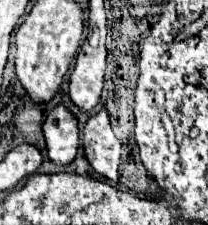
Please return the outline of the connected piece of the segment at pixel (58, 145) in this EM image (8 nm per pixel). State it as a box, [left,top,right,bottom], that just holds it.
[44,105,78,165]

